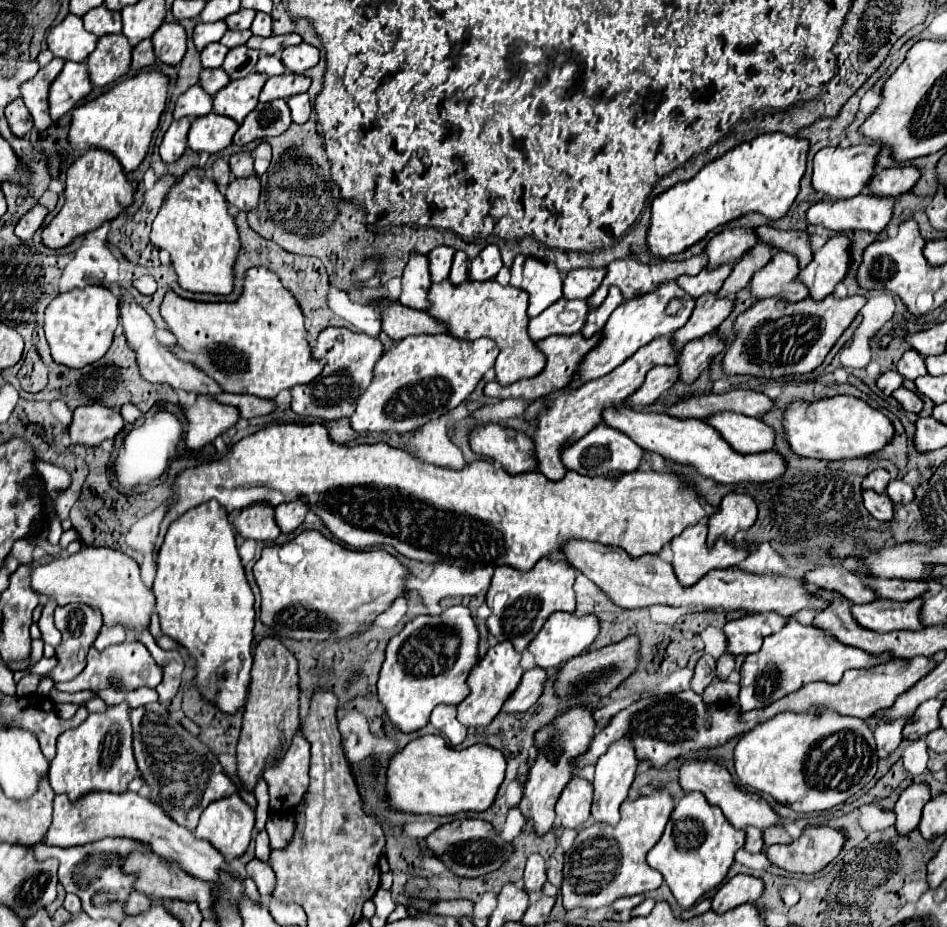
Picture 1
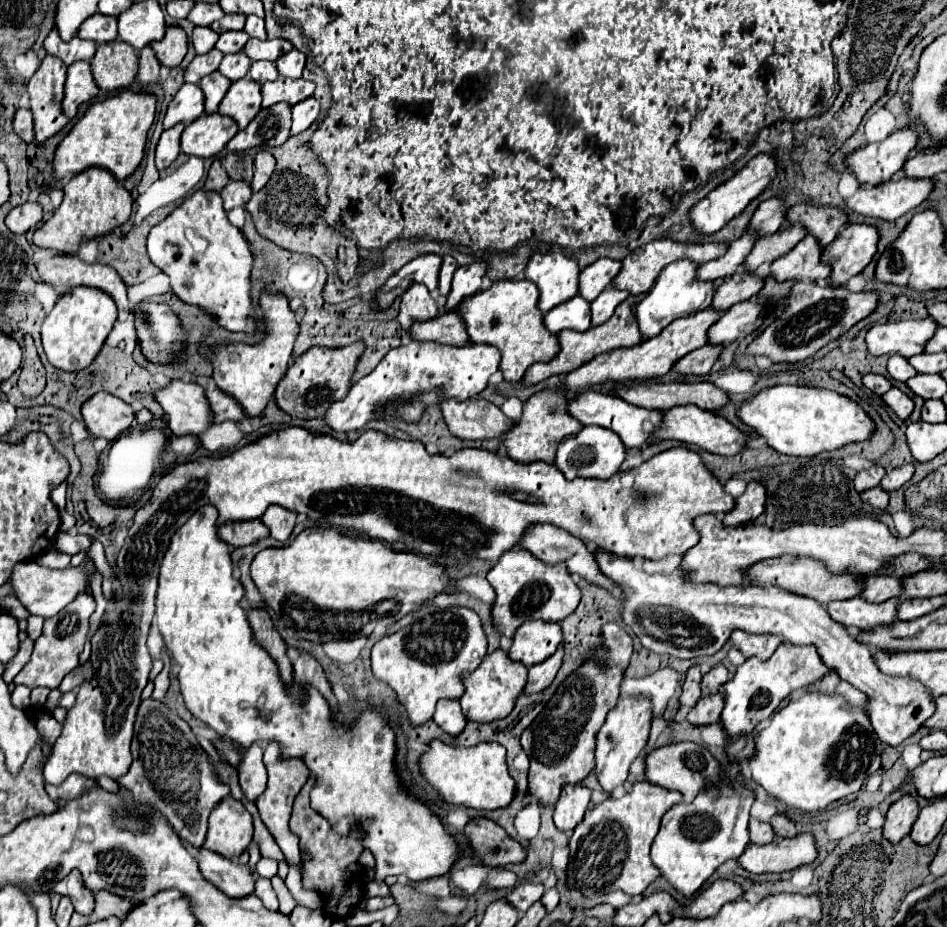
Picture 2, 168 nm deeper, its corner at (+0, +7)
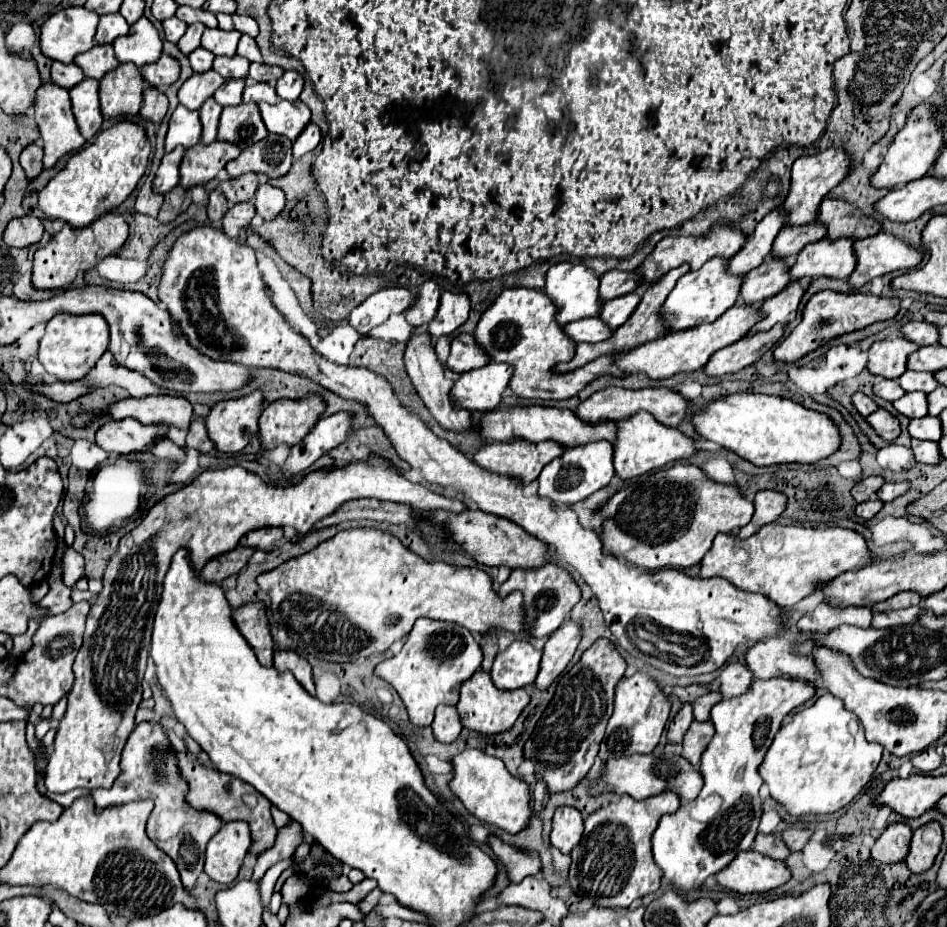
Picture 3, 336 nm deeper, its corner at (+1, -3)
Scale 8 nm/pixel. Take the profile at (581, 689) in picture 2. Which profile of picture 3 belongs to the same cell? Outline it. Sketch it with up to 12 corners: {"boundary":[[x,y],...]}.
{"boundary":[[599,639],[525,745],[549,793],[591,769],[627,663]]}

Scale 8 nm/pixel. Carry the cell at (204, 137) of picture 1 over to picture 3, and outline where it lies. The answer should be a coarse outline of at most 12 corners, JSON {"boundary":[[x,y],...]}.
{"boundary":[[225,141],[197,143],[181,161],[181,187],[207,185],[239,157]]}

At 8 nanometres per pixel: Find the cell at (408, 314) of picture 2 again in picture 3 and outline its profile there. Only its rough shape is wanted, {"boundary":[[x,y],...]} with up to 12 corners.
{"boundary":[[427,333],[413,335],[405,367],[443,429],[471,429]]}

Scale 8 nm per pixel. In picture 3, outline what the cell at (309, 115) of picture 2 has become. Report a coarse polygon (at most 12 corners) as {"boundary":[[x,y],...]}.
{"boundary":[[313,123],[293,143],[293,159],[313,151],[321,131]]}

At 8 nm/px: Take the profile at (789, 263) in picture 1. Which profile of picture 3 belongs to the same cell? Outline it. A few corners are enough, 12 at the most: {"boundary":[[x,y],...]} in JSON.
{"boundary":[[853,237],[807,245],[793,279],[847,279],[855,269]]}

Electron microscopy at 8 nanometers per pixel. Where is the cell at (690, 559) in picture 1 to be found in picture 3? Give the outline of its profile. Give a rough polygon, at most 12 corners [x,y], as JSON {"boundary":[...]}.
{"boundary":[[851,529],[719,533],[701,577],[787,609],[865,567]]}

